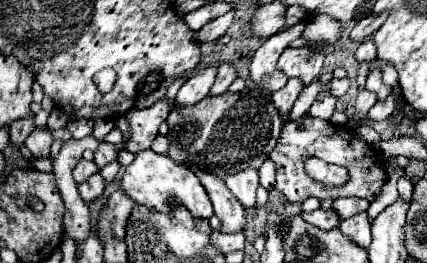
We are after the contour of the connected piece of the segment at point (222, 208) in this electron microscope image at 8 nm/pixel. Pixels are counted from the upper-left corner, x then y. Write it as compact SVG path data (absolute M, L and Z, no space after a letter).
M195 164L189 168L195 172L195 176L203 184L203 188L207 190L207 194L213 202L213 210L223 224L223 232L233 234L233 232L243 230L245 228L245 210L241 208L241 202L237 202L237 198L233 198L233 194L229 194L225 182L209 172L199 170Z

